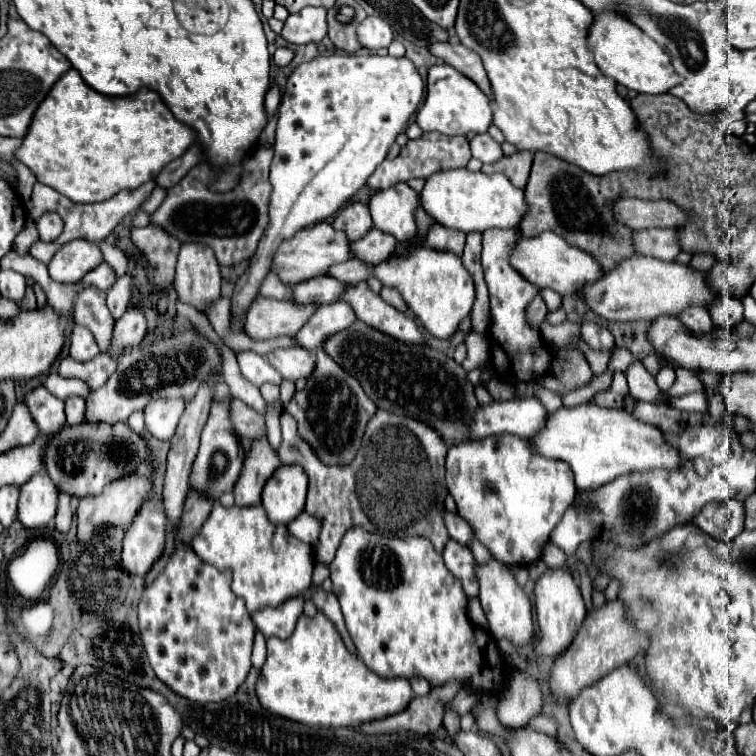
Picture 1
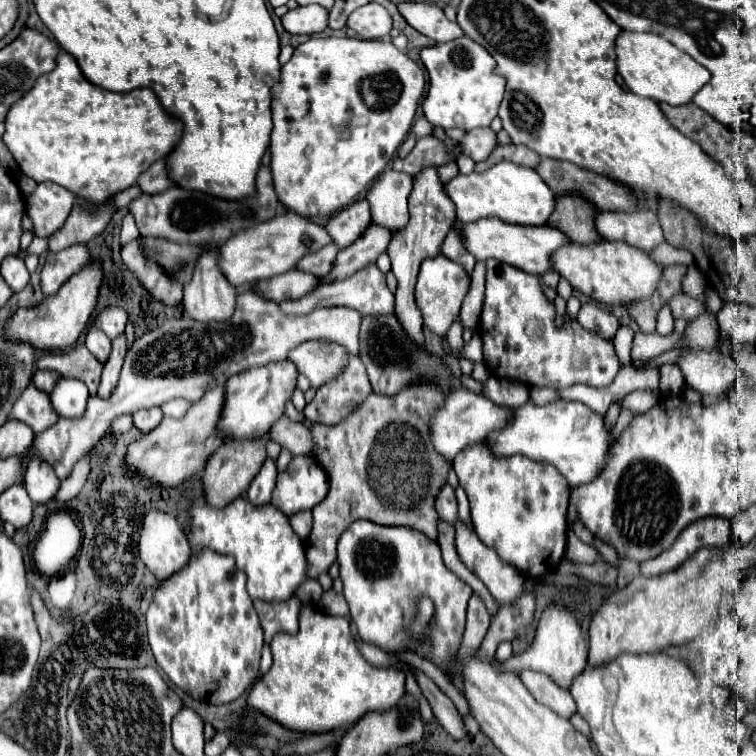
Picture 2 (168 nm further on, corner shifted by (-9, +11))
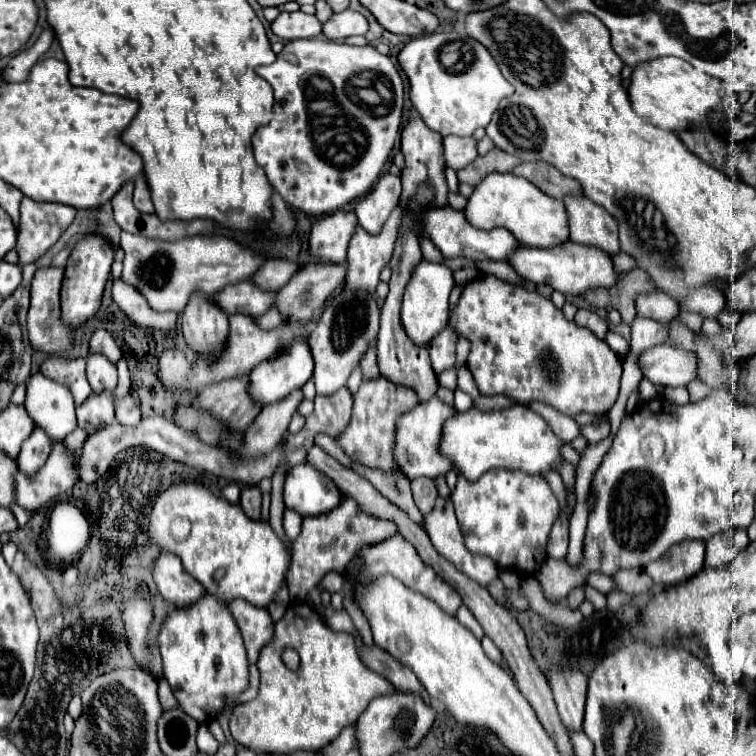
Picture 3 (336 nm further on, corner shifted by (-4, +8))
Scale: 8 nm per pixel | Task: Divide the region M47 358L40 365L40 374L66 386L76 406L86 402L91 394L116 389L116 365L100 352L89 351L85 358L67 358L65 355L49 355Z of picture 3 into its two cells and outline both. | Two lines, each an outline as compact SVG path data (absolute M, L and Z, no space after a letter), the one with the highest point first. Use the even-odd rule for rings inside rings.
M92 352L85 356L86 376L93 394L101 394L104 390L114 392L118 383L116 365L104 354Z
M49 355L47 358L40 365L40 374L66 386L71 391L76 406L86 402L93 392L86 376L85 358L67 358L65 355Z

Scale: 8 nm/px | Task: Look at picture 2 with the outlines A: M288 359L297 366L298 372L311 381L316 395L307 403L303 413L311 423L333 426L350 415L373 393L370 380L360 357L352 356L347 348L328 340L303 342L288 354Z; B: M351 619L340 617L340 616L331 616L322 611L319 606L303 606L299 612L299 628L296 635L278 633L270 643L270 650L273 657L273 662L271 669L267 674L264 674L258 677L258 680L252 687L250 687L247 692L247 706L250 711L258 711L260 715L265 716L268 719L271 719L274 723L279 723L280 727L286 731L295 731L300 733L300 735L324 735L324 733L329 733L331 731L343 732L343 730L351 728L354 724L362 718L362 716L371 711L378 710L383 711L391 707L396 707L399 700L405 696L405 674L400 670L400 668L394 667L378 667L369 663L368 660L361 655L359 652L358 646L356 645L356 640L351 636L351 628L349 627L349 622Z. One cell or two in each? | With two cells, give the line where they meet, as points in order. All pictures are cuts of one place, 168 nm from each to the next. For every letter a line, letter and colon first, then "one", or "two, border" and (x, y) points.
A: two, border (350, 355), (342, 373), (337, 378), (317, 389)
B: one

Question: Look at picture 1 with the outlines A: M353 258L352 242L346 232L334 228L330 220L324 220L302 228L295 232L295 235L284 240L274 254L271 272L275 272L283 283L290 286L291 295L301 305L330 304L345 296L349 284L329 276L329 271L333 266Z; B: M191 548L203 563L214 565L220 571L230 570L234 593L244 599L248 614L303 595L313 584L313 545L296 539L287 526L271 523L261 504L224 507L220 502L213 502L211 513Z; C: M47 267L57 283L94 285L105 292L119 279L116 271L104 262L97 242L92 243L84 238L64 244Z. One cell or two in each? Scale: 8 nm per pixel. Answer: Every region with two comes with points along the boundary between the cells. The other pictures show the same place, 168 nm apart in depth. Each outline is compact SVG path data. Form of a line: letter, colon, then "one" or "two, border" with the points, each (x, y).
A: two, border (328, 276), (322, 275), (310, 278), (297, 282), (290, 287)
B: one
C: two, border (103, 262), (92, 268), (80, 280), (80, 283)

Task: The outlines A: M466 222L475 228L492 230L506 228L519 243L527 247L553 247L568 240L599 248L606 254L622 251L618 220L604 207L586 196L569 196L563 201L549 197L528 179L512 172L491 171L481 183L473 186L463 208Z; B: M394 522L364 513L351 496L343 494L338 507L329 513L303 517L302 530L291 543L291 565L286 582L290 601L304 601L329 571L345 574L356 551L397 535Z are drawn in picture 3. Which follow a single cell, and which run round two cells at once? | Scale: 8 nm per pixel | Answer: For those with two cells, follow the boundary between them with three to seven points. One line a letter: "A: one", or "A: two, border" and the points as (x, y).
A: two, border (563, 201), (567, 214), (570, 239)
B: one

